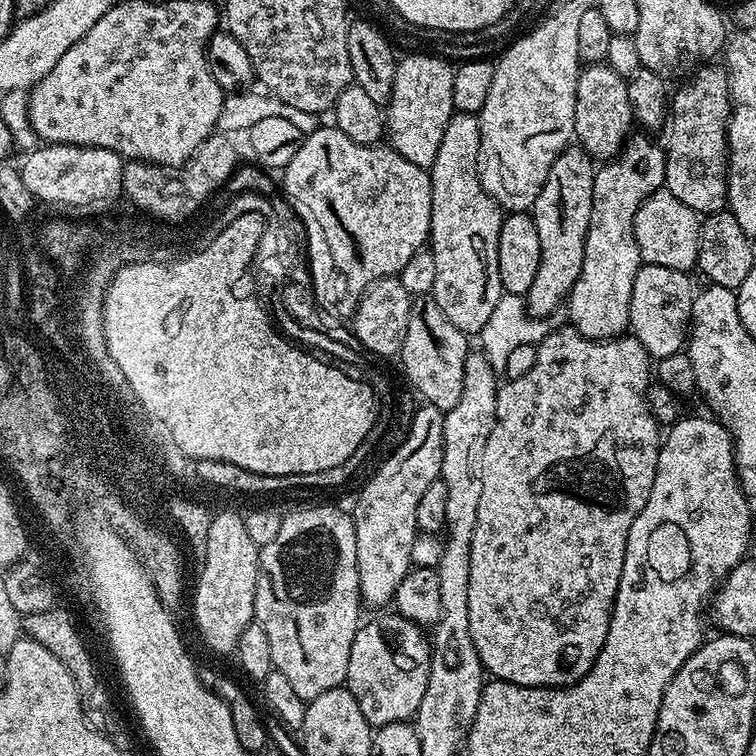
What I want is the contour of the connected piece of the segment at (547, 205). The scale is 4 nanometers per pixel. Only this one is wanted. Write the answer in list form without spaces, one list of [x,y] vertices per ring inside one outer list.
[[[569,146],[558,154],[541,193],[532,204],[530,215],[538,226],[538,242],[542,246],[538,274],[534,274],[534,286],[530,286],[526,297],[528,311],[534,316],[552,316],[555,308],[567,301],[574,282],[578,282],[578,274],[582,274],[595,177],[592,157],[579,146]]]

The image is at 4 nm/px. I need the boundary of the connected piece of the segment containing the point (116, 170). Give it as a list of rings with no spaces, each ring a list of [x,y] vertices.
[[[77,144],[36,146],[27,153],[18,171],[26,190],[40,203],[61,204],[64,208],[92,208],[119,197],[125,161],[114,150],[83,148]]]

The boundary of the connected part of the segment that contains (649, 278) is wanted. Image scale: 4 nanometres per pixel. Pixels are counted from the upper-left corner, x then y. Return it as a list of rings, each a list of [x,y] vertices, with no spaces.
[[[641,263],[634,278],[628,326],[631,335],[636,336],[638,342],[642,342],[642,346],[646,346],[649,356],[653,358],[681,351],[689,339],[694,287],[692,288],[688,278],[688,272],[645,263]]]

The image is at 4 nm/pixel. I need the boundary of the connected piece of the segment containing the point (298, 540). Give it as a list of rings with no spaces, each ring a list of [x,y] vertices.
[[[315,504],[300,506],[297,512],[285,515],[278,526],[278,534],[260,549],[260,577],[254,594],[254,620],[266,630],[272,667],[286,674],[298,698],[305,702],[318,698],[318,694],[326,694],[326,690],[339,688],[347,681],[350,646],[354,646],[354,634],[362,623],[354,522],[347,511],[332,504]]]

